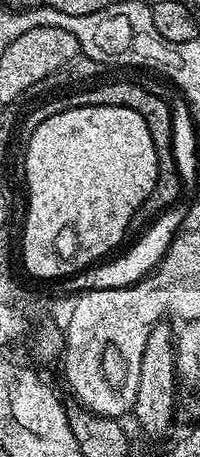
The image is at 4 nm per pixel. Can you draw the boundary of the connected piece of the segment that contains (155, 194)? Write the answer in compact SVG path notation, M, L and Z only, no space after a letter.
M116 80L113 84L100 82L92 88L81 87L79 90L65 91L63 94L52 94L36 102L36 105L24 116L25 133L31 134L34 130L38 130L38 126L42 126L42 122L46 122L46 118L50 118L54 114L62 114L62 110L74 110L82 106L122 106L134 110L134 114L142 114L142 122L146 122L146 130L150 130L150 138L154 138L154 150L158 154L156 188L150 190L146 202L142 202L142 206L138 206L138 210L134 210L134 218L130 218L127 239L133 242L139 239L160 215L181 199L182 189L172 153L170 106L163 95L160 97L158 93L151 92L150 89L143 88L140 84L131 84L128 80Z

